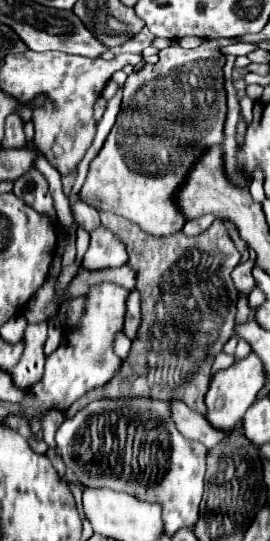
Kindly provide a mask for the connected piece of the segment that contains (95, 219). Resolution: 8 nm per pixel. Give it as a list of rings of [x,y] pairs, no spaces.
[[[77,202],[77,204],[73,206],[73,212],[75,212],[75,220],[77,220],[77,224],[85,226],[87,230],[93,230],[93,228],[97,228],[97,226],[101,224],[101,222],[99,222],[99,214],[97,214],[97,210],[95,210],[93,206],[85,204],[85,202]]]

